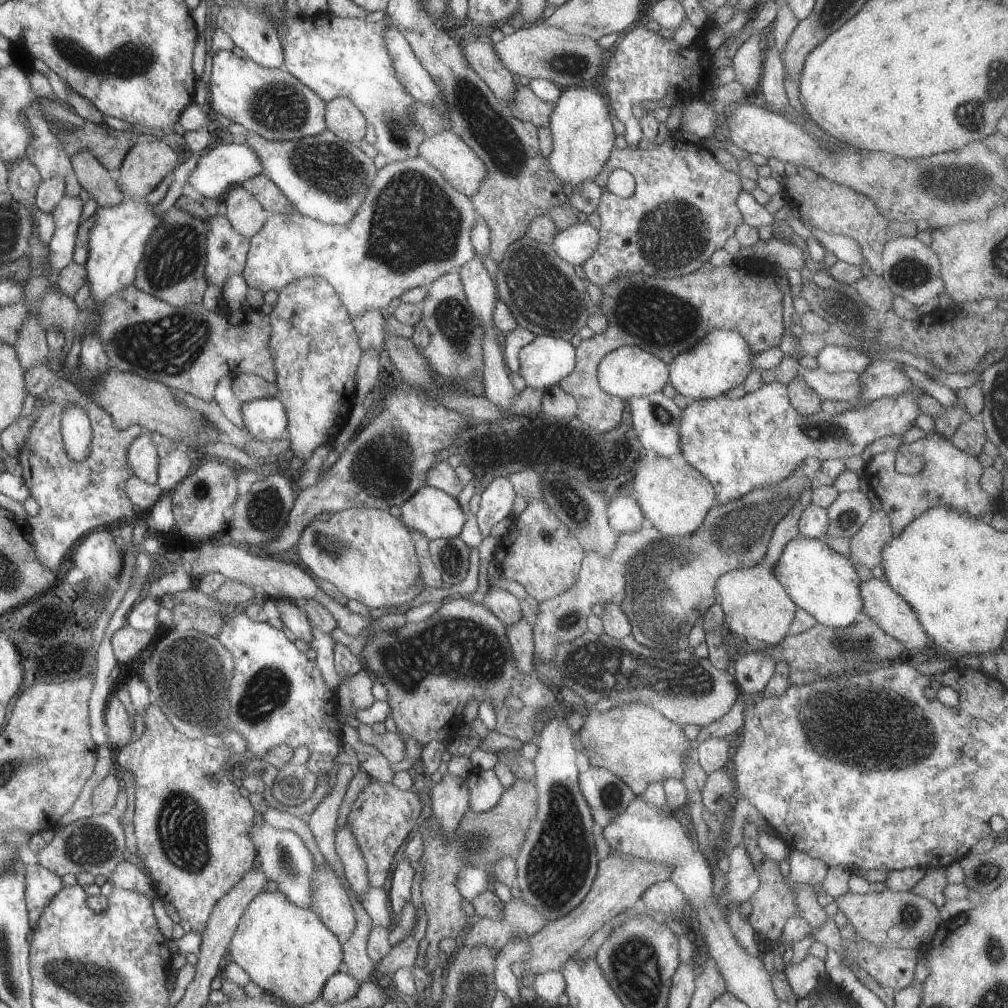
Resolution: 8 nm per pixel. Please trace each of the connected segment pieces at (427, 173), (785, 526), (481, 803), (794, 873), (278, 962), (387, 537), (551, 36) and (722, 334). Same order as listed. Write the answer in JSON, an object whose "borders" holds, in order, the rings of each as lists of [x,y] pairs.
{"borders":[[[[420,155],[417,158],[408,158],[402,160],[401,162],[387,163],[384,168],[380,168],[360,206],[360,210],[354,214],[352,222],[346,224],[346,226],[336,226],[326,223],[322,223],[309,217],[303,216],[297,212],[289,214],[269,214],[265,226],[262,226],[258,233],[250,238],[250,249],[246,254],[246,267],[242,272],[242,276],[248,285],[248,288],[253,288],[254,290],[261,290],[264,294],[274,290],[278,293],[278,290],[282,290],[286,284],[298,280],[298,278],[306,278],[306,276],[316,276],[319,278],[324,278],[333,288],[342,304],[346,306],[348,314],[352,319],[360,314],[364,314],[366,310],[374,308],[375,310],[380,310],[386,308],[392,302],[394,298],[402,297],[404,292],[408,290],[413,290],[417,287],[429,287],[434,283],[434,280],[438,280],[442,274],[446,272],[451,273],[459,271],[461,267],[474,258],[477,254],[473,245],[473,237],[470,235],[470,230],[481,221],[481,217],[476,213],[474,209],[472,200],[466,196],[466,194],[461,194],[458,190],[455,190],[446,182],[446,178],[442,176],[442,172],[431,166],[424,160]]],[[[796,500],[792,504],[792,510],[788,512],[788,516],[782,518],[782,521],[776,524],[774,531],[771,533],[766,556],[764,556],[760,565],[769,569],[775,568],[778,558],[780,558],[784,548],[786,548],[786,544],[800,536],[799,521],[801,520],[802,512],[803,506],[799,500]]],[[[475,769],[466,776],[468,784],[468,808],[472,812],[488,812],[504,794],[504,786],[492,770]]],[[[791,850],[788,857],[790,872],[787,881],[805,883],[811,886],[819,886],[826,878],[829,868],[819,859],[814,859],[804,852]]],[[[263,891],[241,918],[229,952],[252,982],[283,1004],[304,1006],[324,998],[336,1005],[351,1000],[360,988],[360,982],[339,970],[343,960],[341,944],[315,911],[292,904],[282,892]]],[[[361,507],[331,515],[329,520],[308,524],[297,543],[298,563],[316,580],[333,584],[369,610],[406,604],[425,589],[412,536],[400,518]]],[[[538,22],[530,28],[516,30],[497,44],[493,44],[498,60],[516,76],[545,79],[562,89],[578,87],[581,81],[591,80],[602,74],[604,48],[592,38],[570,35],[556,27]]],[[[709,329],[698,345],[676,356],[669,365],[669,384],[693,401],[704,401],[726,395],[732,388],[744,384],[746,378],[755,370],[752,366],[754,352],[741,334],[731,329]]]]}

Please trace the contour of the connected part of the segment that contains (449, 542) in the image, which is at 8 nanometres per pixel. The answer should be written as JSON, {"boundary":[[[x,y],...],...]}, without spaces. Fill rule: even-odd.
{"boundary":[[[460,537],[432,540],[428,549],[432,562],[440,571],[447,588],[459,584],[466,578],[471,548]]]}

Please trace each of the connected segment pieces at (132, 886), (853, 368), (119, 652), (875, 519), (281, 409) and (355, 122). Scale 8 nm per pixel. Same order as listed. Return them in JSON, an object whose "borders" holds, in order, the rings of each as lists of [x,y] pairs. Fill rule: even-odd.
{"borders":[[[[122,860],[118,864],[117,869],[110,876],[109,882],[113,886],[124,888],[124,890],[134,890],[134,892],[144,894],[148,898],[154,898],[154,900],[159,898],[154,886],[152,886],[152,880],[148,878],[148,874],[126,860]]],[[[821,345],[816,348],[818,368],[830,374],[856,372],[862,375],[871,364],[864,352],[840,345]]],[[[128,625],[120,628],[111,639],[111,646],[117,662],[119,664],[132,662],[140,652],[148,648],[152,639],[152,634],[138,632]]],[[[874,510],[862,529],[850,538],[849,559],[856,566],[873,569],[882,564],[882,548],[894,538],[890,518],[883,510]]],[[[275,397],[243,403],[242,416],[244,428],[256,441],[290,439],[285,407]]],[[[338,97],[325,104],[327,130],[337,138],[354,145],[364,140],[367,122],[362,112],[344,97]]]]}

